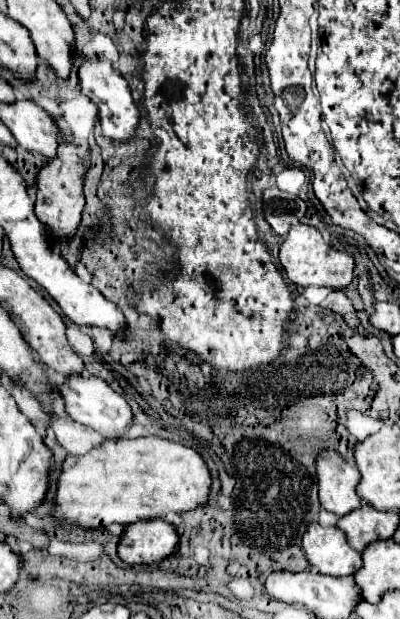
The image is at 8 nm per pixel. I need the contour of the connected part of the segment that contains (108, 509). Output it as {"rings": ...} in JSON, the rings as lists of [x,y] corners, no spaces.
{"rings":[[[145,436],[135,440],[105,440],[83,456],[69,456],[63,464],[57,490],[57,516],[69,518],[85,528],[101,528],[107,524],[133,524],[139,520],[163,520],[167,514],[181,514],[205,506],[211,490],[211,472],[199,452],[189,446]]]}

